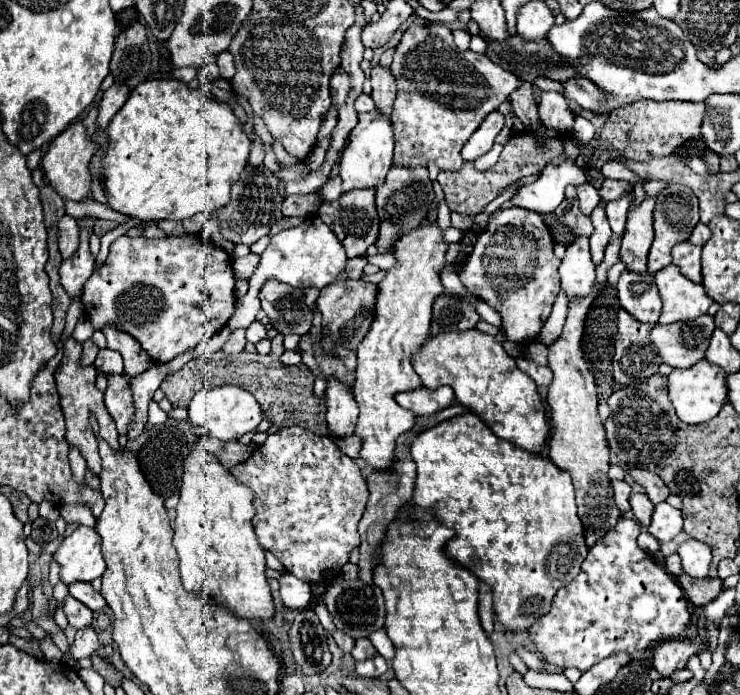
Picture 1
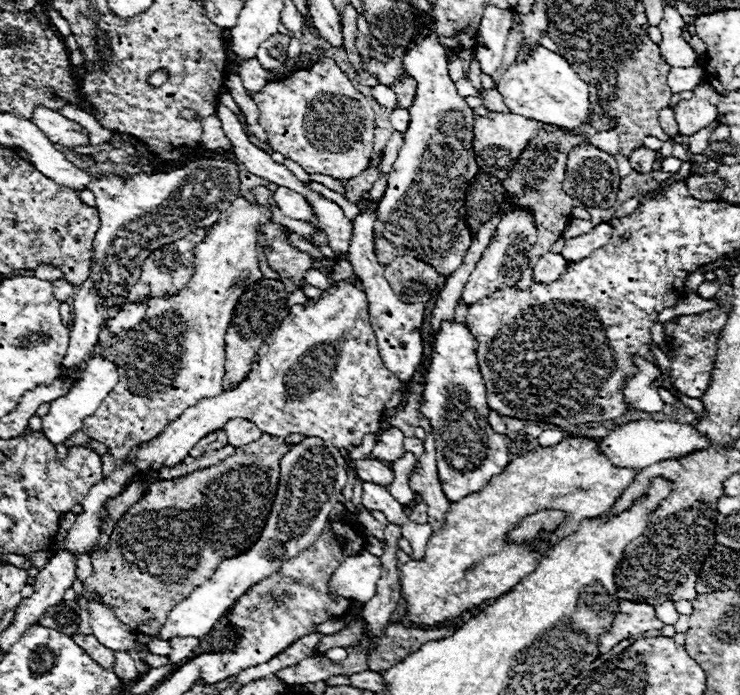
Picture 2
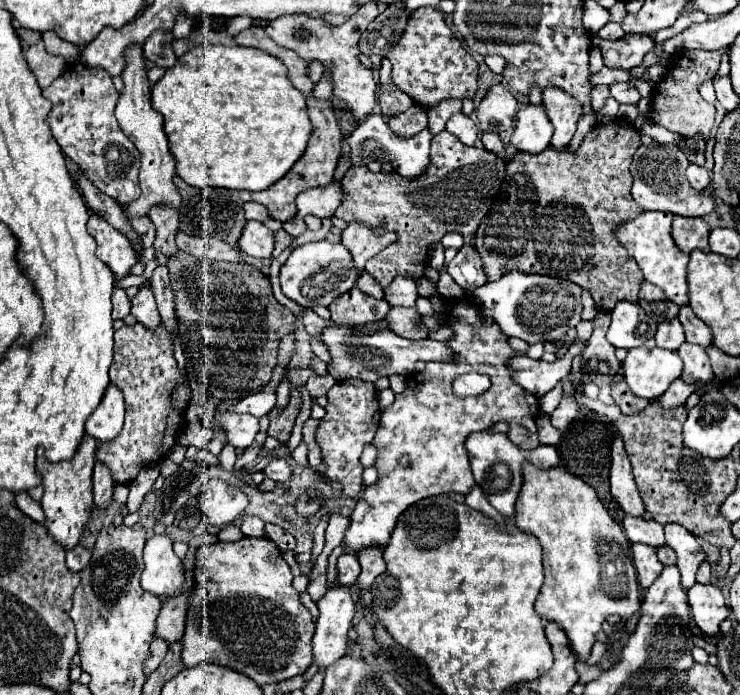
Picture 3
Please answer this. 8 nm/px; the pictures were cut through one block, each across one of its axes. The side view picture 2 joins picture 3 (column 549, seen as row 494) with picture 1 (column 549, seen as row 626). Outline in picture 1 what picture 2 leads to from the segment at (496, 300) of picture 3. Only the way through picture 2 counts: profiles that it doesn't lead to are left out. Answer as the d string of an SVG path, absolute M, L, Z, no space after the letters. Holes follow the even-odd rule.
M558 156L546 164L546 168L540 172L536 182L524 184L518 190L518 194L512 200L504 202L500 209L520 206L520 208L534 210L538 214L550 214L564 200L564 188L568 184L580 186L584 182L586 182L584 170L576 162Z

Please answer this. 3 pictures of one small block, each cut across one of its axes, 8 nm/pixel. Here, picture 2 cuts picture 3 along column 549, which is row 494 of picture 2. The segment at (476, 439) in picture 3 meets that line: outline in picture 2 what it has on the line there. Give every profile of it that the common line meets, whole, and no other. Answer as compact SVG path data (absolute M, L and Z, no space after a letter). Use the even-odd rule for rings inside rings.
M442 322L436 334L432 368L424 388L422 414L430 420L436 434L436 462L442 490L450 502L480 490L494 474L508 464L508 438L494 432L488 424L486 386L478 370L476 340L466 324Z

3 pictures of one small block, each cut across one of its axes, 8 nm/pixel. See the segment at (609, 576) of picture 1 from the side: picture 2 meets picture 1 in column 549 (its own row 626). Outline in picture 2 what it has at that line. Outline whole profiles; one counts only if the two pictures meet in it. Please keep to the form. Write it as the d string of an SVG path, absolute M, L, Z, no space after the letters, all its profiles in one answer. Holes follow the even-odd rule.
M622 600L620 602L620 612L616 614L612 622L612 630L608 634L602 634L600 642L600 652L606 654L610 652L620 640L648 632L648 630L660 630L664 624L656 618L654 606L640 604L640 602L630 602Z

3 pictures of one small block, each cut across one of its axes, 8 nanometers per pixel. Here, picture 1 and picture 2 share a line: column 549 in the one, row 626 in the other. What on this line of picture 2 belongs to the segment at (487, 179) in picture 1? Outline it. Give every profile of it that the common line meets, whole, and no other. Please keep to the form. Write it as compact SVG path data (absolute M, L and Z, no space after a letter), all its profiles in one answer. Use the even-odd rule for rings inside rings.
M262 434L258 442L236 448L236 454L218 464L196 470L182 478L160 480L152 484L142 502L134 504L128 514L118 520L108 550L90 554L94 572L84 584L84 598L92 602L96 596L100 596L102 602L112 608L114 616L134 632L148 636L158 634L166 624L168 612L178 602L188 598L194 588L206 582L222 560L242 554L258 540L276 496L280 458L294 446L286 444L284 440L286 438Z

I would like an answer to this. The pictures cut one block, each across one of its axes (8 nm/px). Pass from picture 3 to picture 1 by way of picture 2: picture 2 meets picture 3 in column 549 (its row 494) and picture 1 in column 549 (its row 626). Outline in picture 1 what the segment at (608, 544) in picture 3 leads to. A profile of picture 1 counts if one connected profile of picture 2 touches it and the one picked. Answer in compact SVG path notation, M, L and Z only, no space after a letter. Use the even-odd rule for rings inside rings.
M476 328L466 330L466 332L442 332L436 336L430 336L420 350L412 356L412 364L416 374L422 378L422 384L426 388L438 388L442 384L450 386L456 394L456 400L464 406L468 406L474 414L478 414L492 430L494 434L498 434L500 438L526 448L530 452L542 452L542 448L546 446L546 438L550 434L550 426L548 426L548 418L546 418L546 410L542 406L542 400L536 392L534 380L530 380L526 374L522 374L522 370L518 370L516 362L512 356L506 354L506 350L502 348L502 342L490 334L478 332Z

